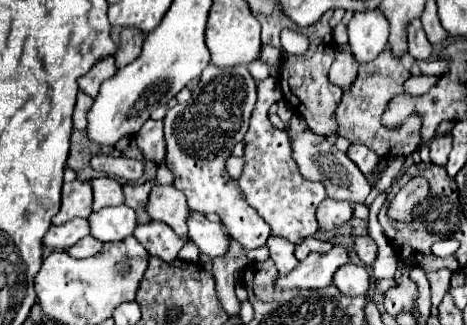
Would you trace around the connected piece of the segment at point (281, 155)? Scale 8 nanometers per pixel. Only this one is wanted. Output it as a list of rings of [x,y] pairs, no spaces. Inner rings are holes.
[[[274,77],[258,83],[258,101],[252,111],[250,129],[244,137],[244,169],[238,179],[240,189],[246,195],[250,207],[272,227],[272,233],[288,239],[290,243],[300,243],[300,239],[312,237],[318,231],[318,221],[314,219],[316,207],[326,199],[324,183],[302,179],[298,165],[292,159],[290,133],[288,129],[276,129],[268,119],[268,109],[274,101],[282,99],[280,85]]]

